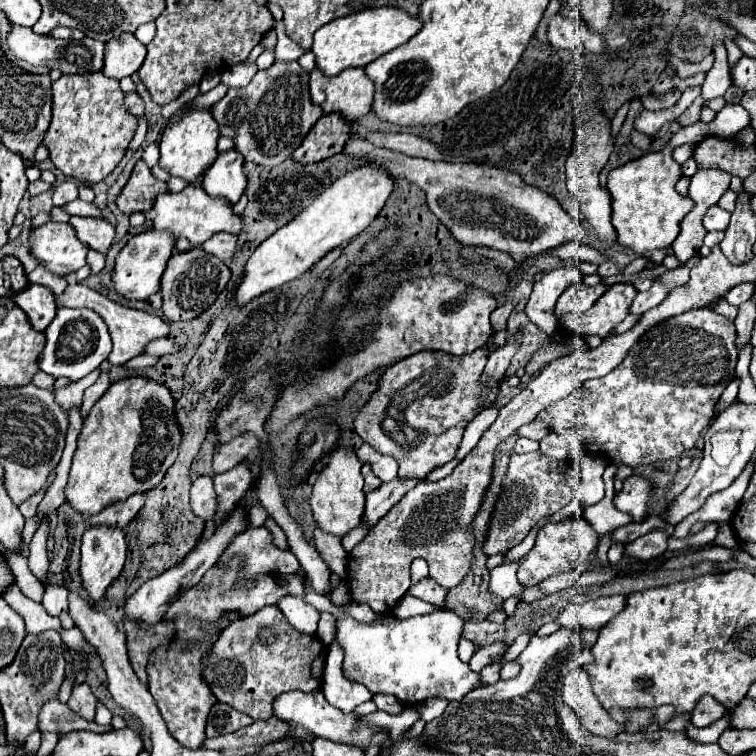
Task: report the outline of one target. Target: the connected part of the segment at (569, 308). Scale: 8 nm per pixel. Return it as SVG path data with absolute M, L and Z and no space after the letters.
M575 282L559 296L555 314L559 316L563 312L585 312L597 302L599 296L603 296L605 290L607 290L607 286L603 282L597 286L587 286L583 282Z

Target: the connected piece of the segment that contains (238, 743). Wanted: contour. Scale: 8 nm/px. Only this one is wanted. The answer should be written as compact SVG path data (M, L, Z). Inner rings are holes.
M269 718L269 720L257 720L247 728L241 728L233 734L217 736L217 738L207 738L203 742L205 748L211 750L229 750L229 748L245 748L245 746L261 746L269 744L275 740L281 740L289 734L291 726L279 718Z

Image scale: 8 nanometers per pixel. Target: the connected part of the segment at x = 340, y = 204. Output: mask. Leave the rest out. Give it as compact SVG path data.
M363 166L337 178L323 194L319 194L311 202L311 206L307 206L299 216L295 216L289 224L273 232L267 240L263 240L255 248L255 252L245 264L241 280L235 286L233 308L241 310L257 296L299 278L313 264L317 264L327 252L353 240L375 220L385 200L389 198L391 190L393 190L391 176L385 170L373 166Z

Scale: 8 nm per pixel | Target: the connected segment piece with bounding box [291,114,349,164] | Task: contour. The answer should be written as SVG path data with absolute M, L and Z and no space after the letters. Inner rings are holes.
M327 114L303 138L301 146L291 154L291 160L301 164L327 160L329 156L341 152L347 136L349 136L349 122L341 122L337 114Z

